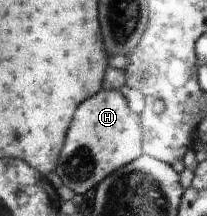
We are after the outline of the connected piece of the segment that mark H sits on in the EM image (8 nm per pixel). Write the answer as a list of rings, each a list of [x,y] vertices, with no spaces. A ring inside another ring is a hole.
[[[119,89],[99,91],[92,99],[82,101],[74,113],[68,129],[68,143],[64,143],[64,155],[60,155],[56,167],[58,177],[75,194],[84,195],[102,179],[142,155],[142,130],[140,117],[128,107]]]

